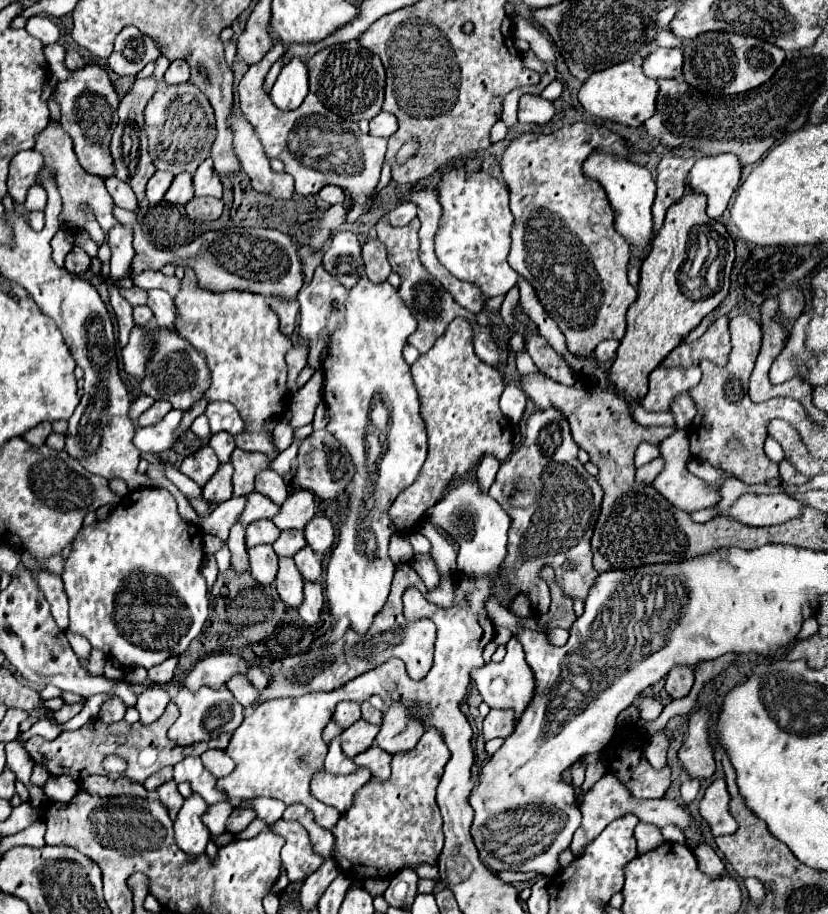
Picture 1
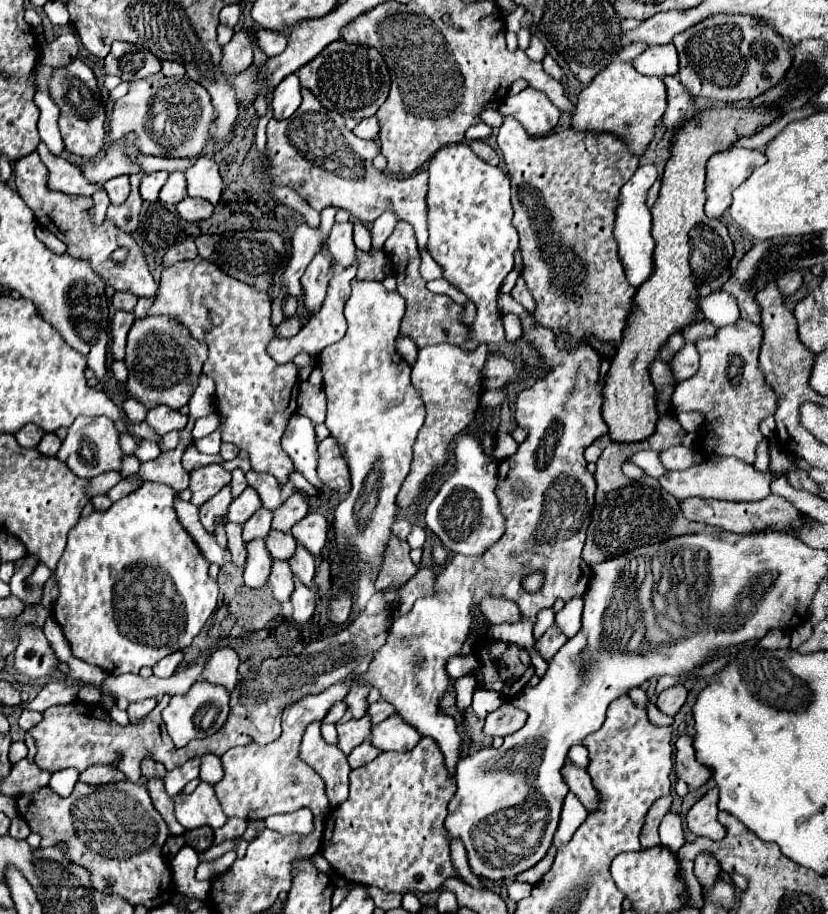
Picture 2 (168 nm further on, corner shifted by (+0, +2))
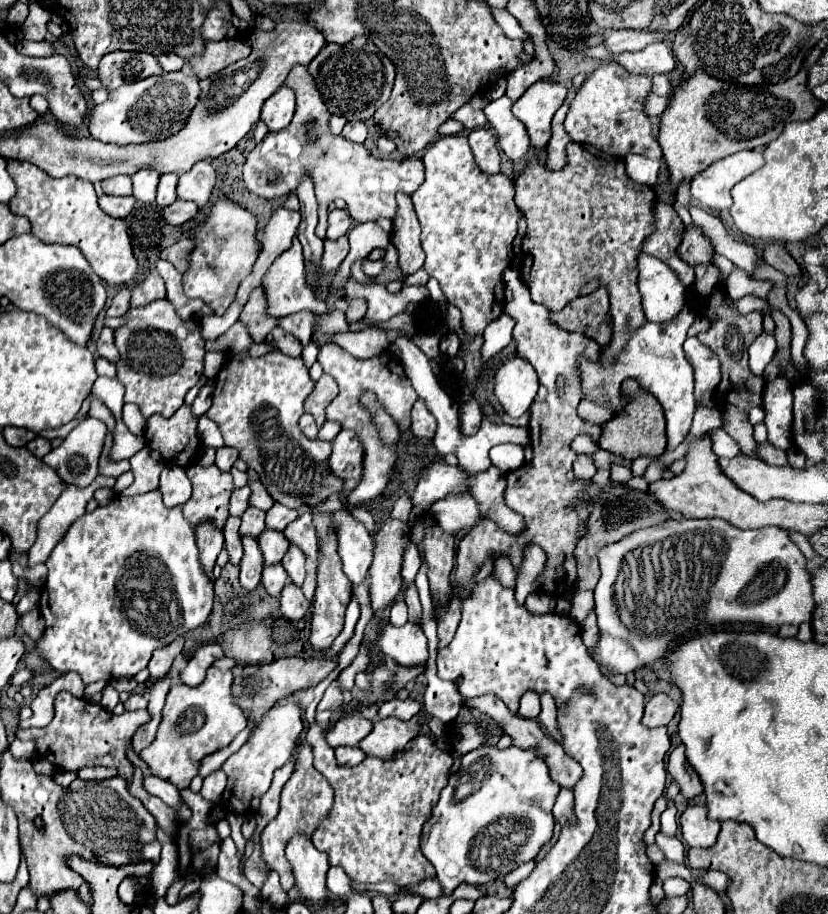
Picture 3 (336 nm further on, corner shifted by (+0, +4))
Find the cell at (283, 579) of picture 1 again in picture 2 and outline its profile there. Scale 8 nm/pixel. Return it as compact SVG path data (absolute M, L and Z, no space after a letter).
M273 561L273 569L269 575L269 585L273 589L273 595L277 601L285 603L293 595L293 571L287 561Z

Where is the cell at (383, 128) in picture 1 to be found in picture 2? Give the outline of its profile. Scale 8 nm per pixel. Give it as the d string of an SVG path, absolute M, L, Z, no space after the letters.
M369 117L369 119L363 119L363 121L353 129L353 133L355 133L357 137L361 137L361 139L377 139L377 129L381 129L377 117Z

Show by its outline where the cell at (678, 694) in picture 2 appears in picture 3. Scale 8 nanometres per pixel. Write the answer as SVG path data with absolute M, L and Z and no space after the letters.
M659 693L655 697L651 697L645 705L645 715L641 719L641 723L645 727L661 727L661 725L667 725L673 715L677 713L679 709L679 703L675 699L671 699L669 695L665 693Z

